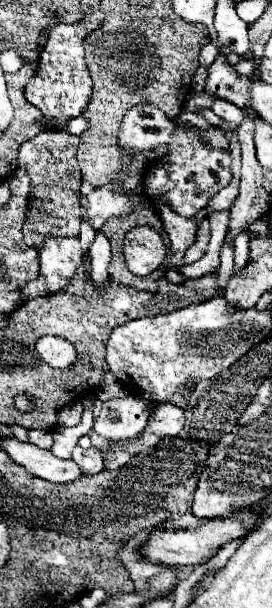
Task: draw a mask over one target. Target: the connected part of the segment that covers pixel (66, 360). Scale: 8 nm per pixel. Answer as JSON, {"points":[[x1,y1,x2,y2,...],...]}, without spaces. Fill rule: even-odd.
{"points":[[44,336,36,342,36,352,52,368,68,368,76,360,74,346,58,336]]}

